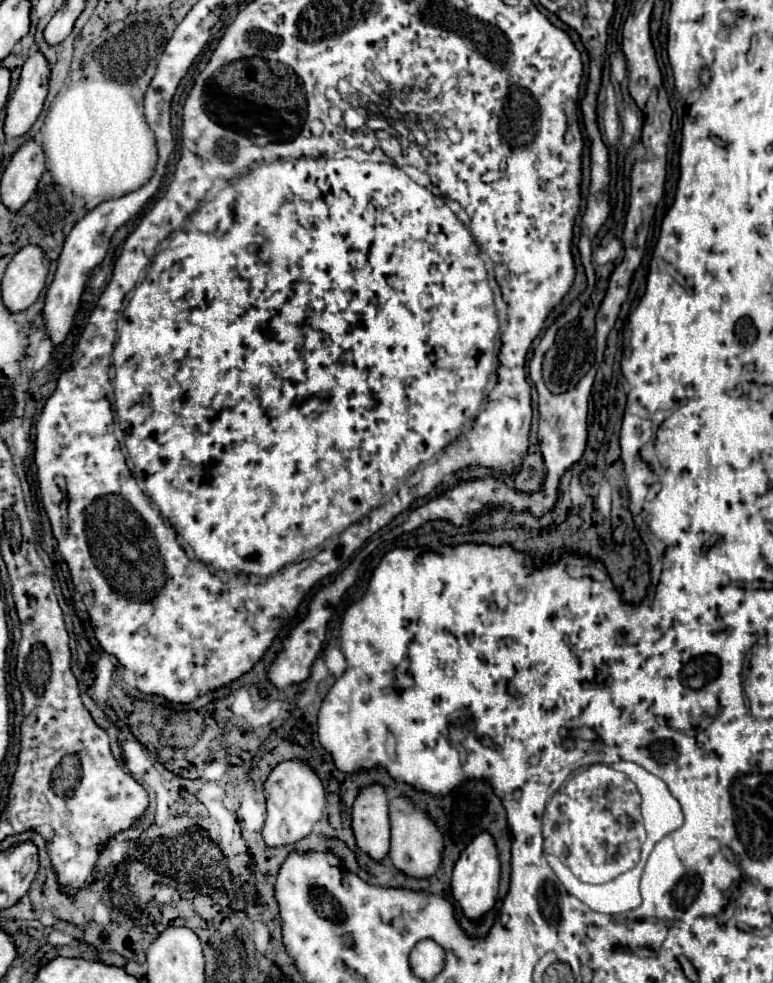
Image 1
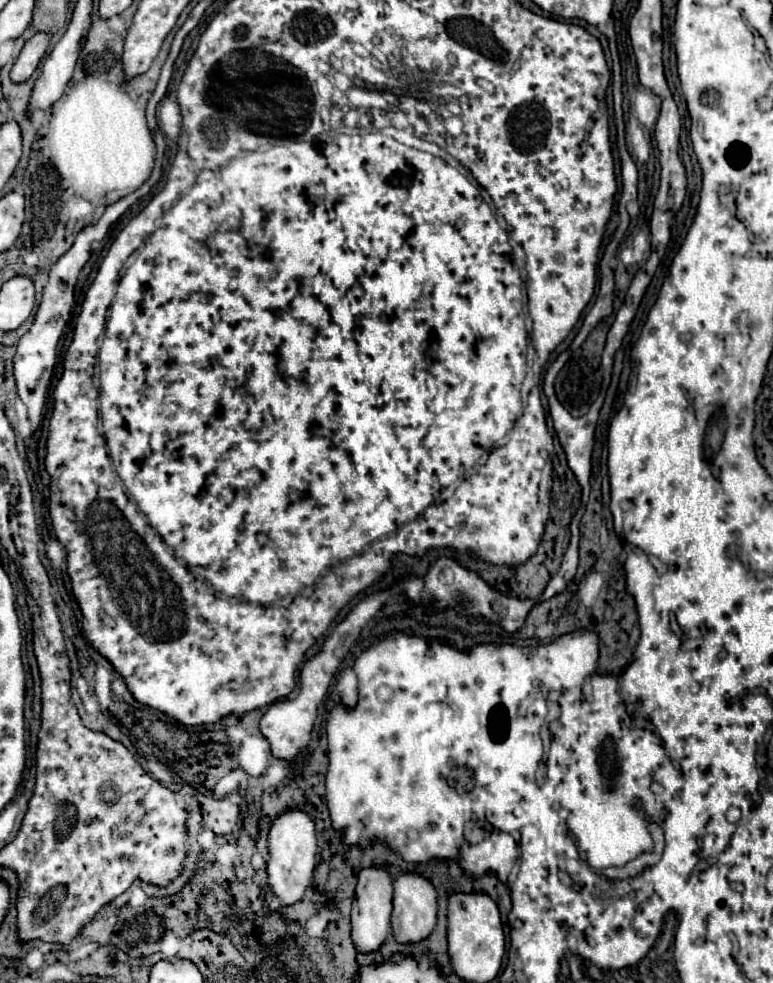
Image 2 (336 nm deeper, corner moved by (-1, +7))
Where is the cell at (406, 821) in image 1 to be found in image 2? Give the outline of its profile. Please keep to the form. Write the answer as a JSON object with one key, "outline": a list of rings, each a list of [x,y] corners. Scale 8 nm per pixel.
{"outline":[[[400,874],[394,880],[394,912],[392,912],[392,936],[398,944],[424,942],[436,926],[436,890],[430,880],[418,874]]]}

